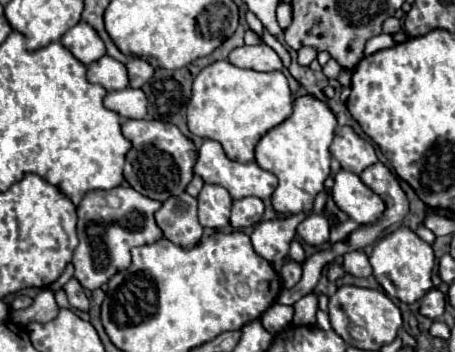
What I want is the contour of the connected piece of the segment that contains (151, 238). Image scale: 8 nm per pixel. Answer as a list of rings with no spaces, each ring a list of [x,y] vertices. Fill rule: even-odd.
[[[116,186],[112,190],[90,192],[78,206],[78,246],[74,250],[74,276],[88,288],[100,288],[114,274],[130,266],[130,250],[134,246],[154,244],[162,238],[162,230],[154,220],[154,212],[162,202],[138,194],[132,186]]]

